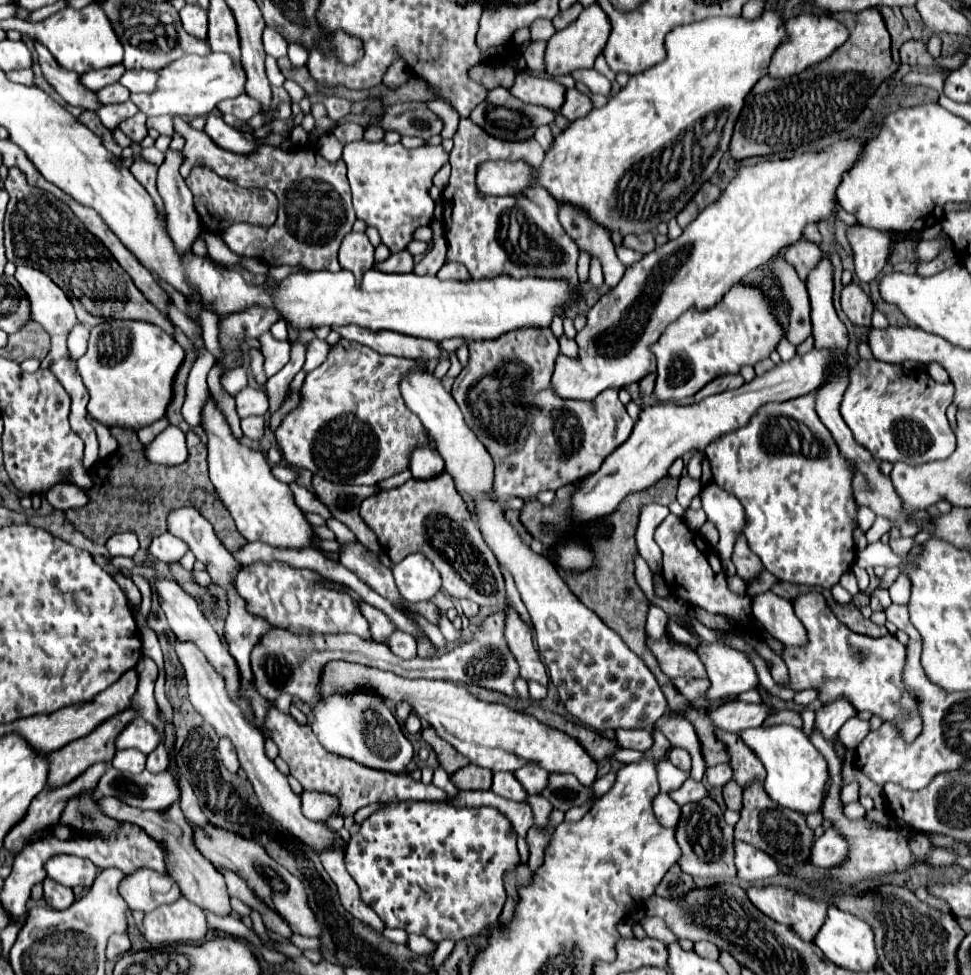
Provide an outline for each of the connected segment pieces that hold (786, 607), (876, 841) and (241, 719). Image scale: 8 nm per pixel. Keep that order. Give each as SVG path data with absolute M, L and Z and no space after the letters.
M767 591L751 599L753 617L783 645L805 645L807 633L795 617L791 601Z
M813 729L813 735L811 735L811 743L825 757L825 761L829 765L829 773L833 777L831 793L825 799L825 805L823 805L823 817L825 819L831 819L835 823L835 829L841 831L849 839L849 843L851 843L849 857L841 865L833 867L831 869L831 875L837 877L839 881L847 883L847 885L855 885L857 881L865 879L867 875L885 875L885 873L891 873L891 871L903 871L907 865L913 865L915 859L911 855L909 841L903 835L899 835L895 831L889 831L889 829L883 829L883 827L875 827L869 821L865 821L863 817L857 819L857 821L851 821L851 819L847 819L843 815L843 803L839 799L839 791L841 791L841 761L837 759L833 745L827 743L823 737L819 737L819 731L815 731L815 729Z
M175 641L175 653L179 657L179 663L185 671L185 679L187 679L187 689L189 689L189 701L195 707L197 713L201 713L201 717L215 729L217 737L227 737L233 747L237 749L241 767L245 769L257 799L263 807L263 811L281 827L285 827L287 831L291 831L299 841L311 845L315 851L323 851L329 847L339 847L343 849L345 843L337 837L337 833L333 829L329 829L323 821L309 821L303 813L301 813L301 799L291 791L287 779L279 773L279 769L275 767L275 763L271 759L267 759L265 755L265 737L259 733L259 729L255 729L243 715L243 711L239 709L239 705L235 705L235 701L231 701L227 689L225 689L225 681L223 675L217 673L213 669L213 665L207 661L207 657L203 657L203 653L197 649L197 645L193 641Z

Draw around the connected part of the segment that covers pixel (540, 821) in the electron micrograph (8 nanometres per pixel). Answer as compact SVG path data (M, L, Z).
M533 795L533 797L527 797L527 803L531 805L531 809L533 809L533 815L535 815L535 825L539 825L539 827L543 827L545 823L547 823L547 819L549 819L549 813L551 813L551 803L545 799L545 797L541 797L541 795Z

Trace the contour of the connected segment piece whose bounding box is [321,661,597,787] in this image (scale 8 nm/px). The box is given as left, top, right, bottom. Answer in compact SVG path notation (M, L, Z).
M347 661L327 663L321 671L321 681L323 681L323 693L349 693L355 689L371 689L385 699L393 699L395 703L407 701L421 719L429 721L435 727L435 731L439 733L441 739L451 743L459 753L469 757L471 763L475 763L479 767L485 767L491 771L515 773L517 769L521 769L527 763L537 763L543 769L547 769L549 773L571 773L585 787L591 787L595 781L597 763L587 755L587 751L575 739L539 723L531 715L523 715L523 713L513 711L505 705L491 705L491 703L479 701L465 689L465 685L457 685L451 681L431 681L431 679L405 679L405 677L399 677L389 671L379 671L379 669L371 669L371 667L363 667L363 665L347 663Z

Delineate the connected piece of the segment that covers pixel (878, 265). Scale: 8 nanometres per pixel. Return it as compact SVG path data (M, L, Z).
M853 225L847 229L847 239L853 251L855 275L859 281L871 283L889 263L889 257L895 249L893 237L869 227Z

